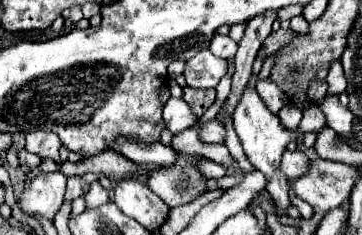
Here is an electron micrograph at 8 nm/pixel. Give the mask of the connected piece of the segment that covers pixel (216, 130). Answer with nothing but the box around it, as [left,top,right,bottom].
[199,120,227,144]

